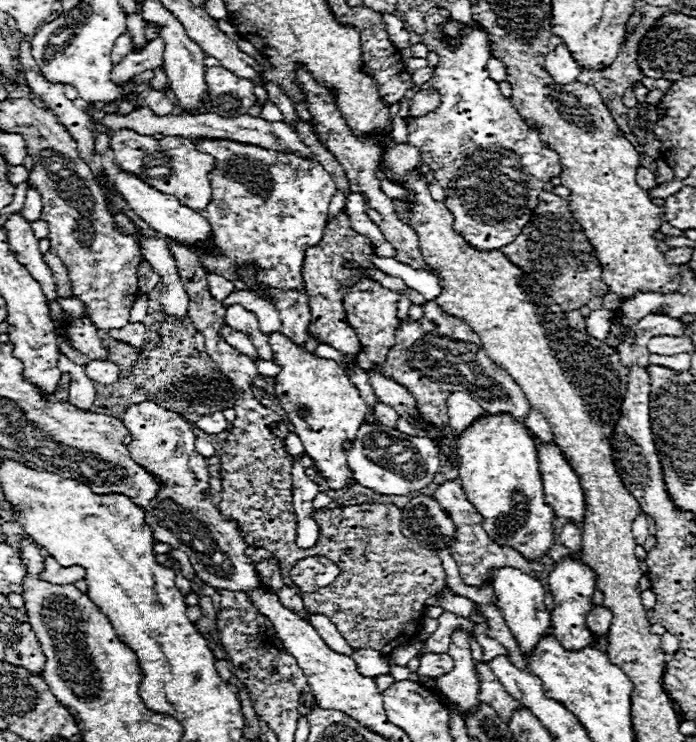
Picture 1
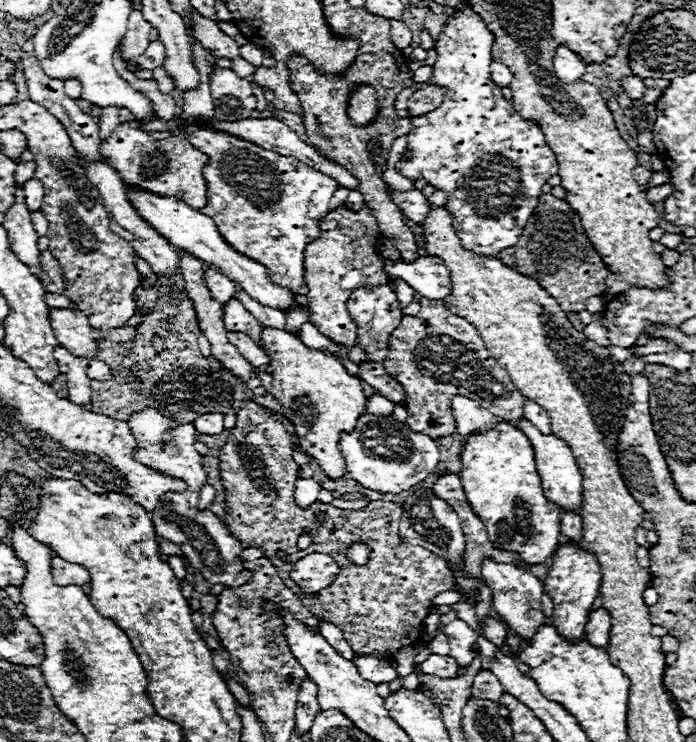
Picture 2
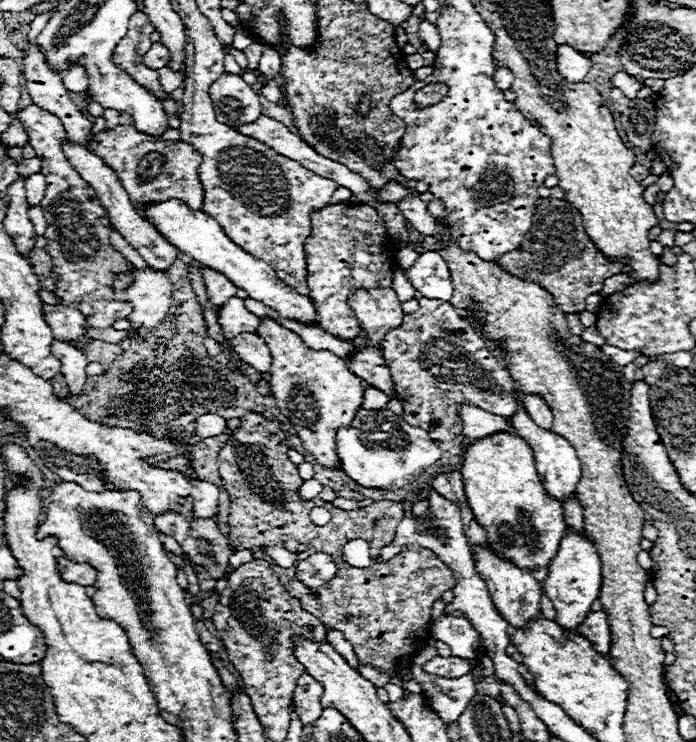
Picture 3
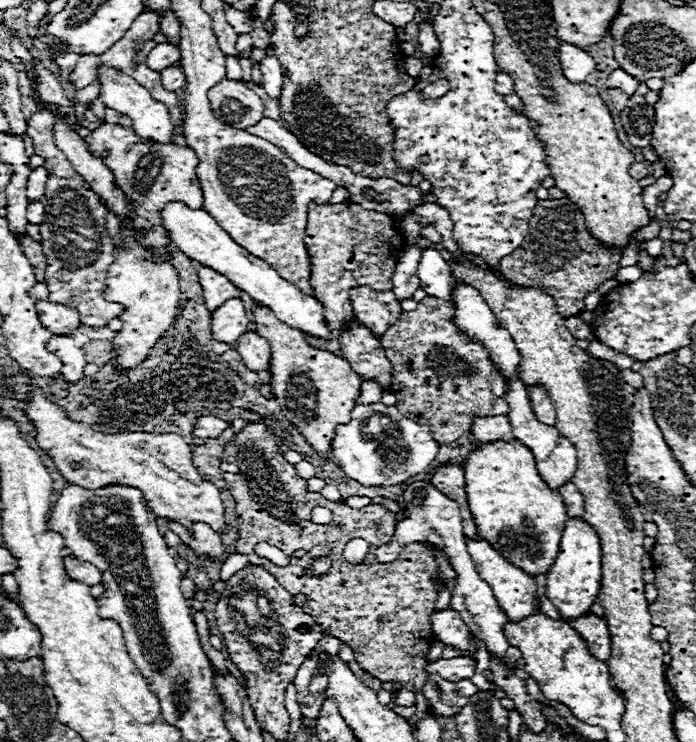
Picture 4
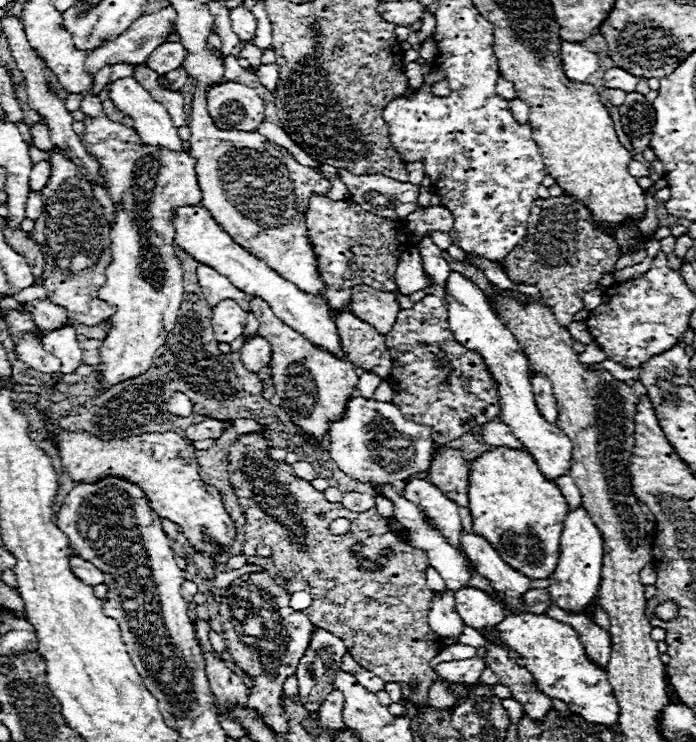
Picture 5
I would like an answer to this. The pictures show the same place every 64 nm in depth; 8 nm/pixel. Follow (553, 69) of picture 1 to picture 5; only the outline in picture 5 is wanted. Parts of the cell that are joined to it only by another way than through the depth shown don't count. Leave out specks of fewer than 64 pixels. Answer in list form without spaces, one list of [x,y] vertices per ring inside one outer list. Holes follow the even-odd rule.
[[[562,42],[560,58],[564,74],[572,82],[586,82],[592,76],[592,72],[598,70],[598,56],[594,52],[588,52],[582,44]]]

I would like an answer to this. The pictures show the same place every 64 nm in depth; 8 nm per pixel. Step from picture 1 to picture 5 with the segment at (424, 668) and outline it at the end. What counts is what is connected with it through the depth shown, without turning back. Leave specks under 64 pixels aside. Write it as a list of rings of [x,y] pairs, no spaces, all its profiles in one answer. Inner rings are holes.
[[[474,656],[466,660],[450,660],[450,662],[440,662],[434,666],[440,676],[444,676],[446,682],[454,684],[476,684],[484,670],[484,660]]]

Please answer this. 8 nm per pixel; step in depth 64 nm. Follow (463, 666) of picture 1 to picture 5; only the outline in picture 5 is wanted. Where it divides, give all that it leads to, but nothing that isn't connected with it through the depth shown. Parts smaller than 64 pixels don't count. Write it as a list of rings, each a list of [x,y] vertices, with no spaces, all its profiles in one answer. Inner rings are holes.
[[[448,590],[444,594],[436,592],[436,596],[432,600],[428,624],[440,638],[460,638],[464,622],[454,608],[454,592],[452,590]]]

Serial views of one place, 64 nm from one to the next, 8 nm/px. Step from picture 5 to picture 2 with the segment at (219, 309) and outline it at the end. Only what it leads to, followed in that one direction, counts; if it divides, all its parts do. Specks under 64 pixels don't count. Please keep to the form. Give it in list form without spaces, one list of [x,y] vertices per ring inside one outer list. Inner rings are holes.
[[[228,300],[224,304],[224,324],[226,324],[226,330],[230,332],[248,332],[248,336],[252,336],[256,344],[264,346],[260,338],[258,320],[238,300]]]

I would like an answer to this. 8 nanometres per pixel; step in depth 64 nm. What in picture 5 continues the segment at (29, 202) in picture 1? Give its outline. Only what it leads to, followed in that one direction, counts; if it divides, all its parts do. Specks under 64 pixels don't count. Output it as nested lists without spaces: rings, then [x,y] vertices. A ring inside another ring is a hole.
[[[48,160],[34,164],[32,174],[30,174],[30,190],[32,192],[40,192],[44,188],[44,184],[48,182],[48,178],[50,178],[50,164],[48,164]]]

